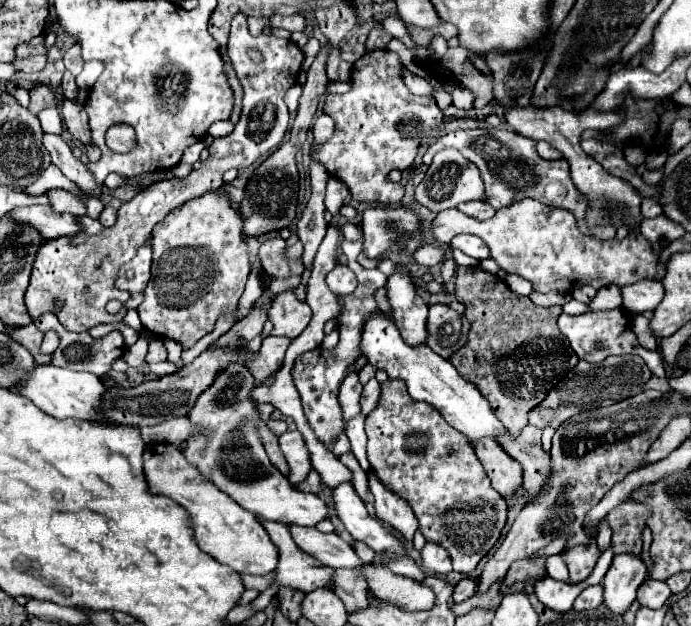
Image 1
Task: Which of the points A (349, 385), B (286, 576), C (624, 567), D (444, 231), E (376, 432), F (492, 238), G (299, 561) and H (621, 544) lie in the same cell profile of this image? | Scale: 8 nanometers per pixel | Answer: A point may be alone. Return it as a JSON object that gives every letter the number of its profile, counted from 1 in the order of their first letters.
{"A":1,"B":2,"C":3,"D":4,"E":5,"F":4,"G":2,"H":6}

